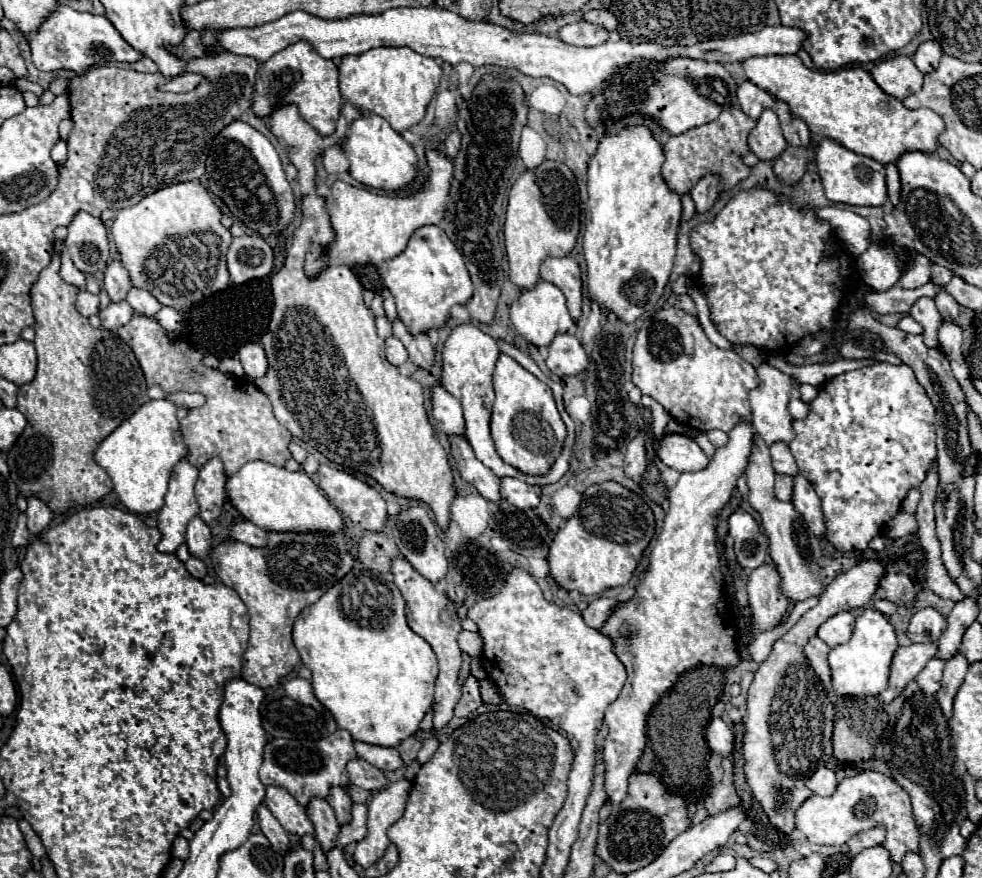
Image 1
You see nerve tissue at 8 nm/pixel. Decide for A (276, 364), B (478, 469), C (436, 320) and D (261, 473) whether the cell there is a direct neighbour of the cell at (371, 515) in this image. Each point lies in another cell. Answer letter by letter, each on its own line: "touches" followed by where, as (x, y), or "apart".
A: touches (352, 472)
B: apart
C: apart
D: touches (326, 496)

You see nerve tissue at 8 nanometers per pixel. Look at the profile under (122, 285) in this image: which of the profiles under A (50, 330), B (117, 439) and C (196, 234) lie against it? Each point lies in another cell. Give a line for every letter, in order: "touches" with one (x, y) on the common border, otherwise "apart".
A: apart
B: apart
C: touches (126, 269)

